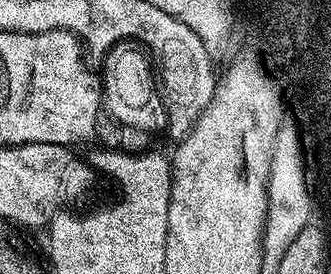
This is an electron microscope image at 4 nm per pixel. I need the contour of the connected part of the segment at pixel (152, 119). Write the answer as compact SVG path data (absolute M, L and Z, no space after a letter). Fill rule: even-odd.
M123 41L115 44L105 55L101 87L104 115L113 118L121 125L139 132L164 131L167 126L167 111L164 108L162 93L150 57L138 41Z

